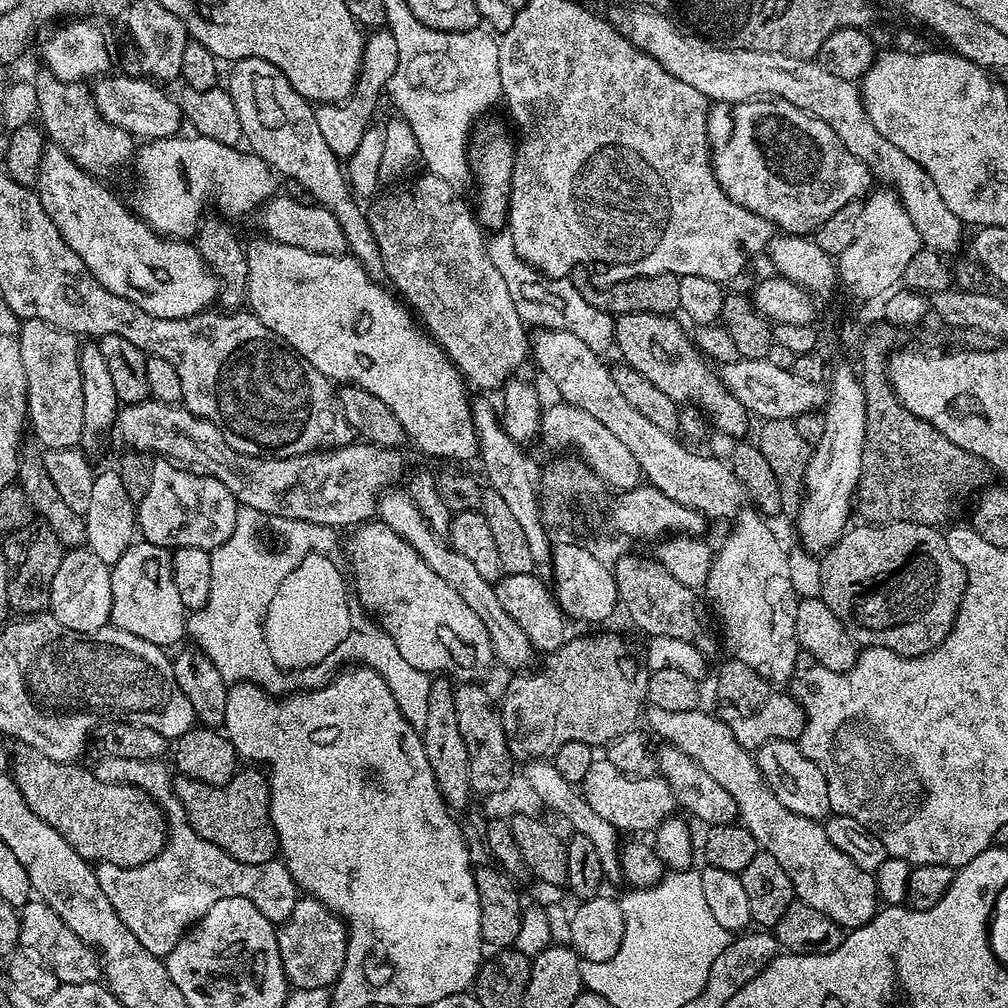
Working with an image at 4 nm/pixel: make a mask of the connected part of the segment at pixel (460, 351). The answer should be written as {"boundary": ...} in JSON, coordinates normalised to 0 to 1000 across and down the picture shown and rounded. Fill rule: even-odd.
{"boundary":[[[428,173],[414,174],[408,182],[406,187],[374,193],[363,206],[367,228],[371,228],[379,248],[384,277],[389,277],[388,285],[393,285],[417,309],[416,316],[424,328],[431,331],[433,340],[469,386],[499,386],[515,370],[512,368],[519,363],[520,356],[525,356],[526,335],[520,331],[522,322],[510,296],[506,296],[502,276],[494,272],[494,264],[486,256],[481,227],[469,207],[467,210],[463,200],[452,191],[453,184]]]}

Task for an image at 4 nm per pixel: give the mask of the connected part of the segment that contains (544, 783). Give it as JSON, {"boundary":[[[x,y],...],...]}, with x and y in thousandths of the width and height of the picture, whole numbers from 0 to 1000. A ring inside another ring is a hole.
{"boundary":[[[528,753],[519,759],[520,774],[524,777],[524,782],[540,797],[539,801],[543,804],[554,804],[554,808],[562,808],[565,812],[565,819],[568,825],[581,827],[585,835],[589,835],[589,843],[593,843],[593,852],[597,854],[597,863],[604,874],[616,872],[615,868],[615,839],[617,836],[616,826],[601,812],[589,808],[585,800],[578,792],[576,783],[562,776],[558,768],[549,760],[547,753]]]}

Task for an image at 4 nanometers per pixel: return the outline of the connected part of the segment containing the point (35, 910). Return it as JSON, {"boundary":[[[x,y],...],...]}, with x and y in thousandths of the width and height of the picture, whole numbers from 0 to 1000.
{"boundary":[[[39,891],[29,893],[19,902],[18,908],[20,910],[19,939],[35,945],[57,968],[60,976],[93,976],[100,971],[101,957],[95,941],[81,935],[81,931],[77,931],[77,927],[73,927],[73,923],[69,923],[69,919],[65,919],[65,915],[62,915],[62,911],[58,911],[58,907],[54,907],[54,903],[50,903],[50,899],[46,899],[43,893]]]}

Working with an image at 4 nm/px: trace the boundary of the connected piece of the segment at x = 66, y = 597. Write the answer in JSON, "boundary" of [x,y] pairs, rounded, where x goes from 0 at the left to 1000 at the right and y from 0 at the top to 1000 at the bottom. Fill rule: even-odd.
{"boundary":[[[85,542],[64,547],[51,577],[49,608],[60,620],[77,628],[95,628],[108,620],[111,603],[110,563]]]}

